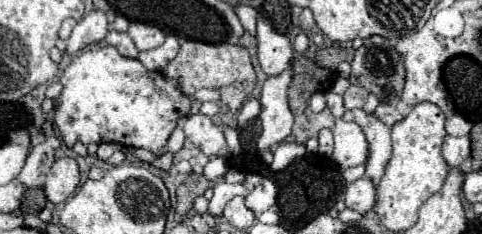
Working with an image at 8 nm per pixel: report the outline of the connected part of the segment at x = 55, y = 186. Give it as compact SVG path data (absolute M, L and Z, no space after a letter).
M60 157L54 161L52 169L46 175L44 193L50 203L58 205L64 203L76 191L78 183L80 183L78 163L72 157Z

